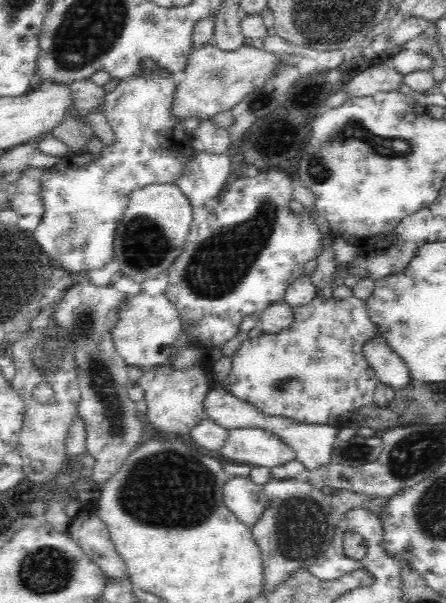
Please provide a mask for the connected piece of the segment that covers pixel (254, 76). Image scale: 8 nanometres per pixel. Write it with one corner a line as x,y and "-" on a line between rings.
212,42
192,52
186,63
183,80
176,83
174,95
174,116
198,117
208,120
217,113
231,109
249,96
250,93
262,90
262,87
278,75
278,71
291,61
290,57
282,56
262,49
255,49
246,44
235,51
224,51

